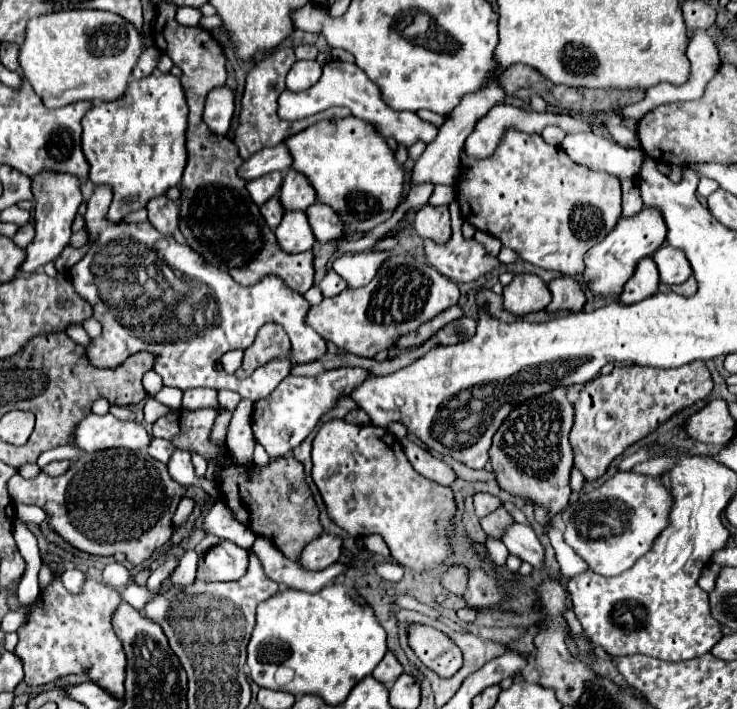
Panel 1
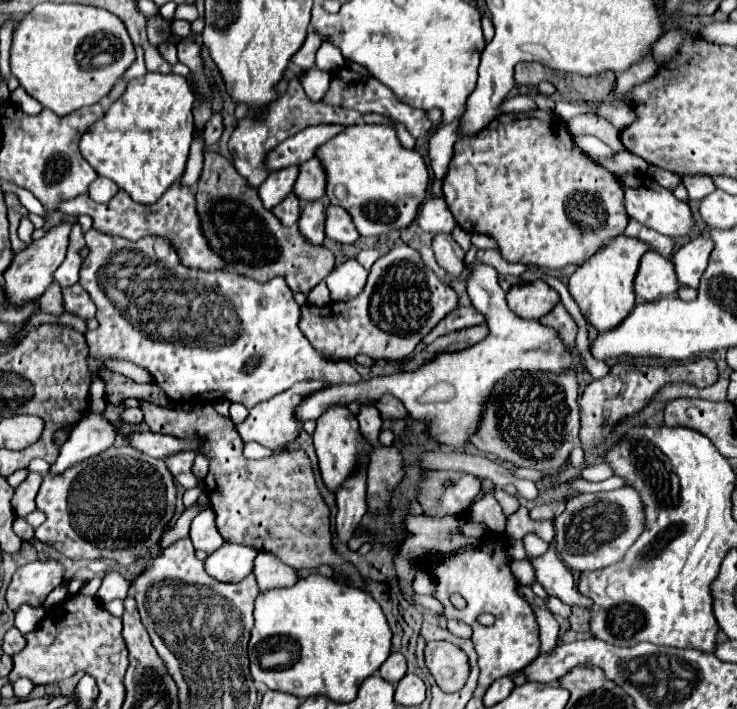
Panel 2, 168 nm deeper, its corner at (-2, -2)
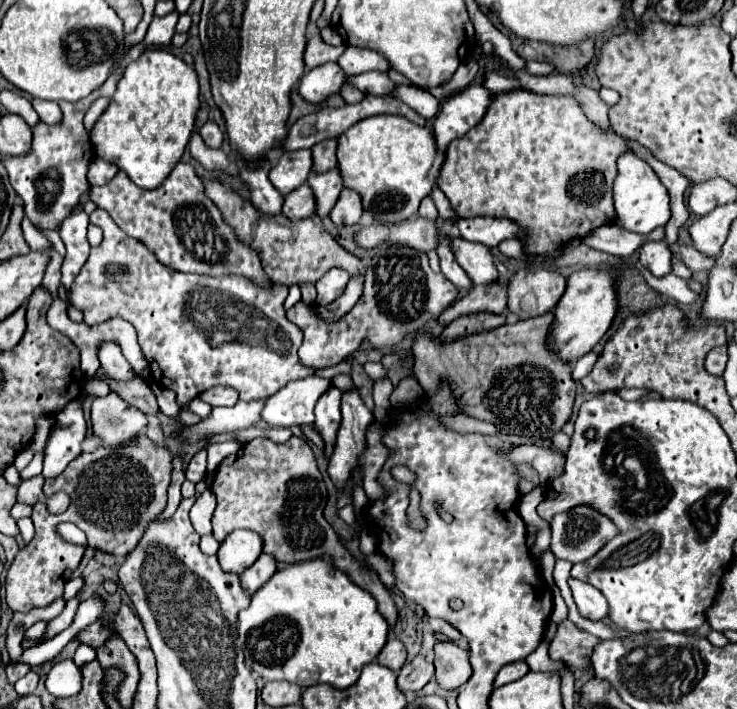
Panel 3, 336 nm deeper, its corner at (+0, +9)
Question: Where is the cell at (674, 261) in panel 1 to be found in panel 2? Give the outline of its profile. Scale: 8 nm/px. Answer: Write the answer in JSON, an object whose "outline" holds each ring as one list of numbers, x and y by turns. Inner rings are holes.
{"outline":[[700,235,672,253,670,261,674,265,680,285,698,287,698,281,708,265,710,251,712,251,712,241,706,235]]}

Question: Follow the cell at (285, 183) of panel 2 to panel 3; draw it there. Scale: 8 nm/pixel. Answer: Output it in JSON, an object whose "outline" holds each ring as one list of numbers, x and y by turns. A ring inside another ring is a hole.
{"outline":[[290,150,284,152,278,164,270,170,270,182,284,196,300,188,308,174,312,172,312,152,310,150]]}

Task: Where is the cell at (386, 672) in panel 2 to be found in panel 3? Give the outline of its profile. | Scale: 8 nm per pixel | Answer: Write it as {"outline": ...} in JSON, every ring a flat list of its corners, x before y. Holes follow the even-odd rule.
{"outline":[[390,638,386,642,386,646,382,648,382,652,378,654,378,662,382,666,398,672,404,666,404,662,406,662,406,648,404,648,404,644,398,638]]}

